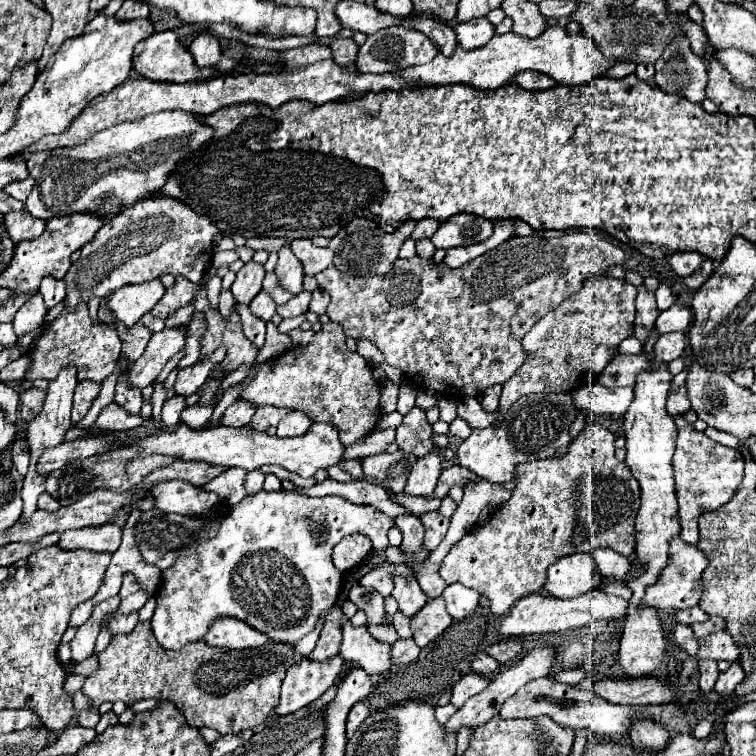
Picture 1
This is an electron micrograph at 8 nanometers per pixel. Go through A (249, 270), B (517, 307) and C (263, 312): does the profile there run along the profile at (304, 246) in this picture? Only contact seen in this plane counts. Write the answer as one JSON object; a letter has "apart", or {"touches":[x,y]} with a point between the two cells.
{"A":"apart","B":{"touches":[324,269]},"C":"apart"}

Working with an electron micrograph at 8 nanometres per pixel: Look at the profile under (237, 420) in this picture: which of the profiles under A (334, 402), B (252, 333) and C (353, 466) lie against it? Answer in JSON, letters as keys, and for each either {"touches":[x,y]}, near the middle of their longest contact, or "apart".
{"A":{"touches":[248,403]},"B":"apart","C":"apart"}

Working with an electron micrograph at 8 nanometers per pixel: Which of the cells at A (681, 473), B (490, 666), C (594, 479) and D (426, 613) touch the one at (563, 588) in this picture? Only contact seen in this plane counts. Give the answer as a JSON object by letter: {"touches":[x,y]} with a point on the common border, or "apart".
{"A":"apart","B":"apart","C":{"touches":[558,559]},"D":"apart"}

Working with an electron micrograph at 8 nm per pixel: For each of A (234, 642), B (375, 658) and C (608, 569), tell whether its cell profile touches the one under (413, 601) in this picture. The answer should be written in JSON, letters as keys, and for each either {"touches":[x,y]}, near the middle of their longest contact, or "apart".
{"A":"apart","B":"apart","C":"apart"}

